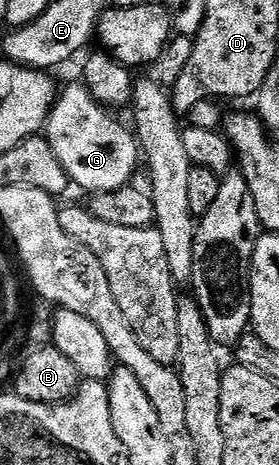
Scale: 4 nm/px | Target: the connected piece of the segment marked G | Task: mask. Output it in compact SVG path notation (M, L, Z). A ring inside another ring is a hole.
M86 88L62 90L61 96L56 100L55 107L51 111L45 126L47 142L53 147L61 167L67 172L68 178L75 181L83 189L88 189L88 194L112 193L115 189L122 189L132 184L131 176L135 168L141 165L140 144L136 134L130 128L128 130L117 118L112 110L101 101L96 101Z

